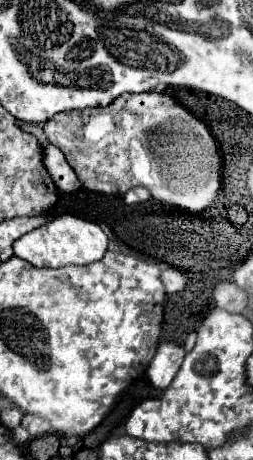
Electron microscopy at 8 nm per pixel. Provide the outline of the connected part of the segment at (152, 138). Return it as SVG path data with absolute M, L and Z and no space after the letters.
M123 94L105 108L61 112L45 122L43 130L65 154L83 188L91 192L123 196L135 186L145 186L155 200L191 212L209 208L219 194L217 142L203 122L167 94Z

